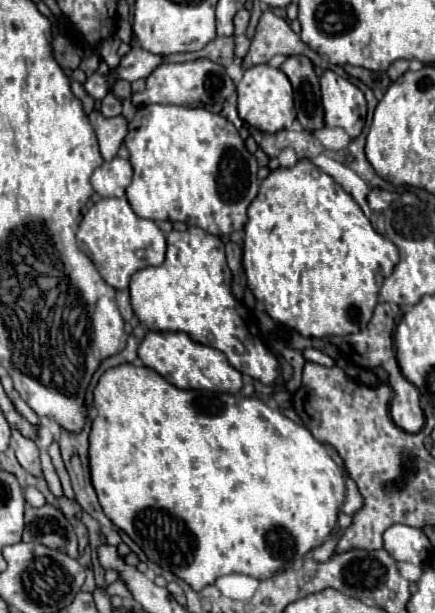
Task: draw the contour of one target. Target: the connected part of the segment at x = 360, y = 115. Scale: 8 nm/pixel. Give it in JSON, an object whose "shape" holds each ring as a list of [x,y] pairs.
{"shape":[[[326,70],[320,78],[324,120],[328,128],[340,126],[352,138],[362,132],[366,122],[366,100],[364,94],[346,78]]]}

